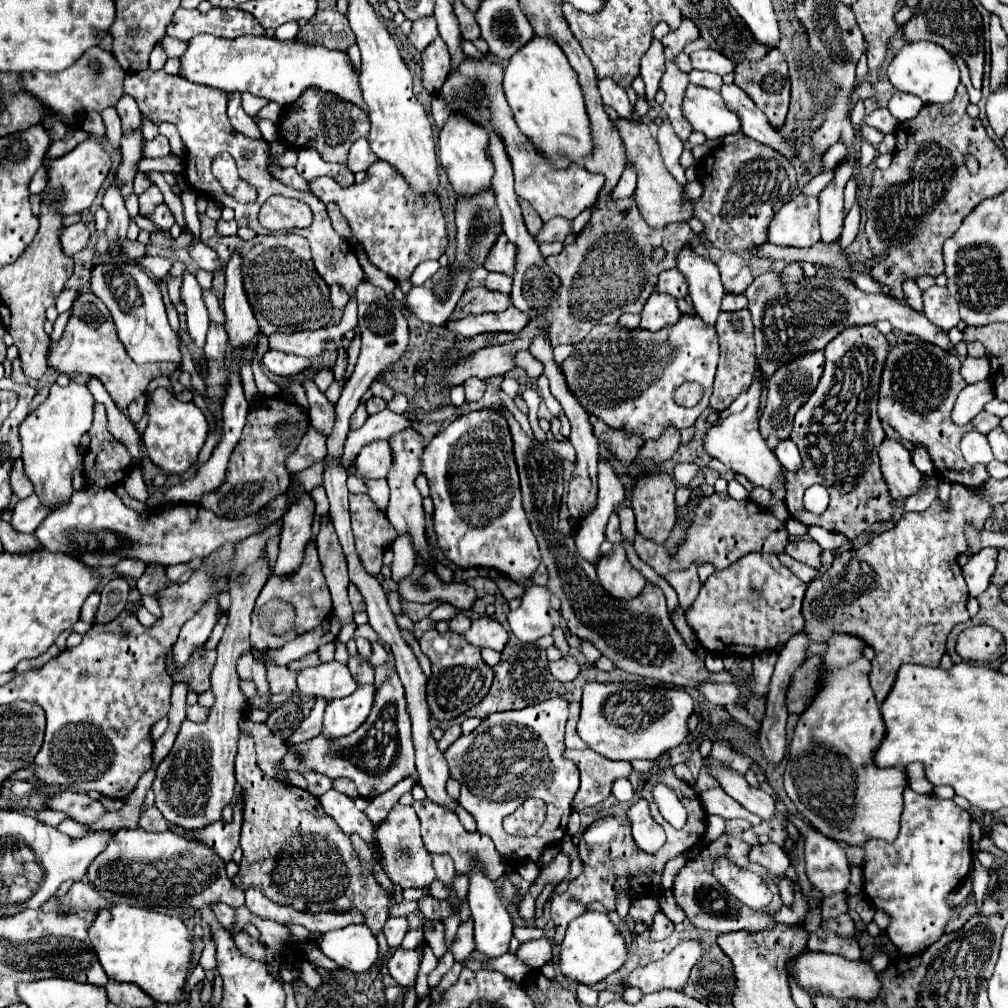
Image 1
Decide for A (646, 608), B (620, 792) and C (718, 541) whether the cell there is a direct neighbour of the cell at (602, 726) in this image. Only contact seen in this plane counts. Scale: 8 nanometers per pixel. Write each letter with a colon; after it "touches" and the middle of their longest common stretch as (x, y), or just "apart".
A: touches (669, 685)
B: apart
C: apart

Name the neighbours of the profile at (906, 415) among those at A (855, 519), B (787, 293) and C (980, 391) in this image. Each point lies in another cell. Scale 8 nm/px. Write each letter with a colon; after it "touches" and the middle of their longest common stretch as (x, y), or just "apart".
A: touches (878, 385)
B: touches (930, 343)
C: touches (953, 407)

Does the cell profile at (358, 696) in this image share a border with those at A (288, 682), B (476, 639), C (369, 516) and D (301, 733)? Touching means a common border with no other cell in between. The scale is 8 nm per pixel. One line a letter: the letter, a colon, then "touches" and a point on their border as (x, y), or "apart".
A: apart
B: apart
C: apart
D: touches (323, 717)

